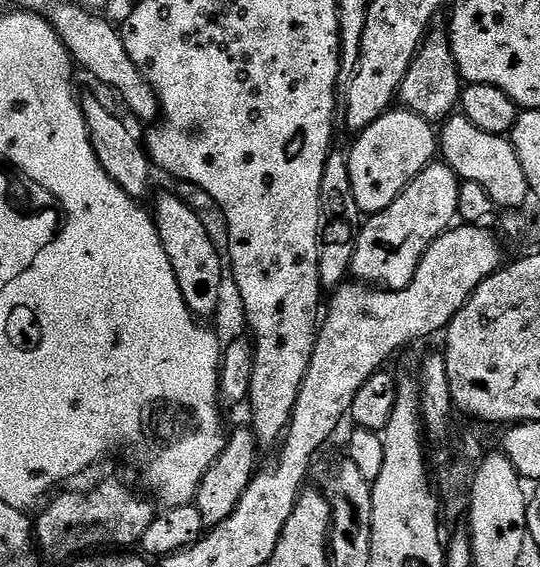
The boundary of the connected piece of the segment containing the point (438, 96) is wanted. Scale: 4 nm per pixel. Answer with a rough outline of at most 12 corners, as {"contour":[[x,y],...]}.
{"contour":[[446,32],[428,33],[398,100],[442,123],[464,82]]}

